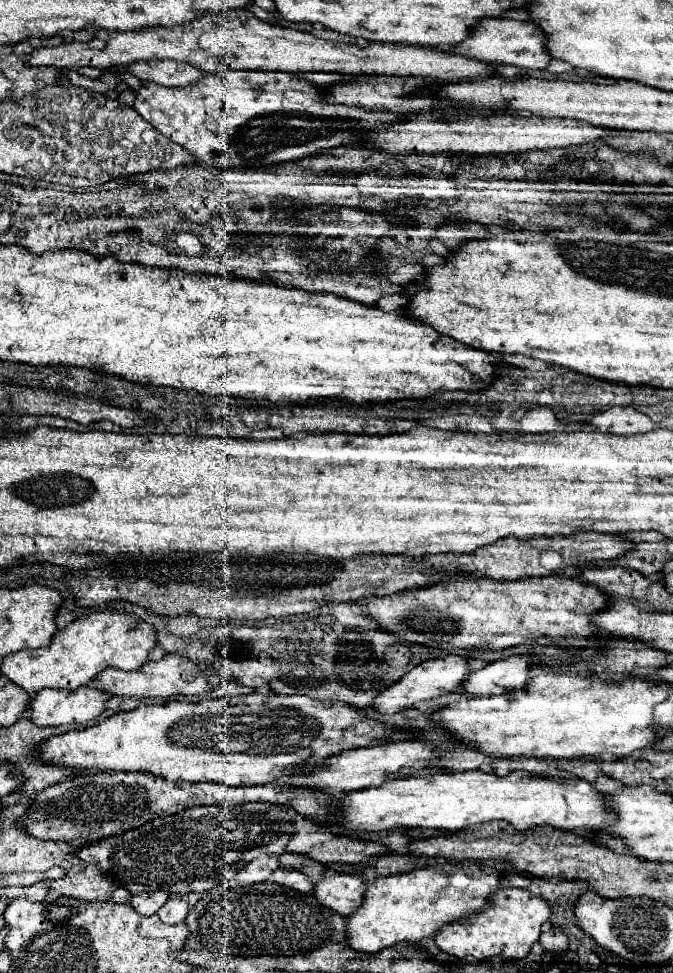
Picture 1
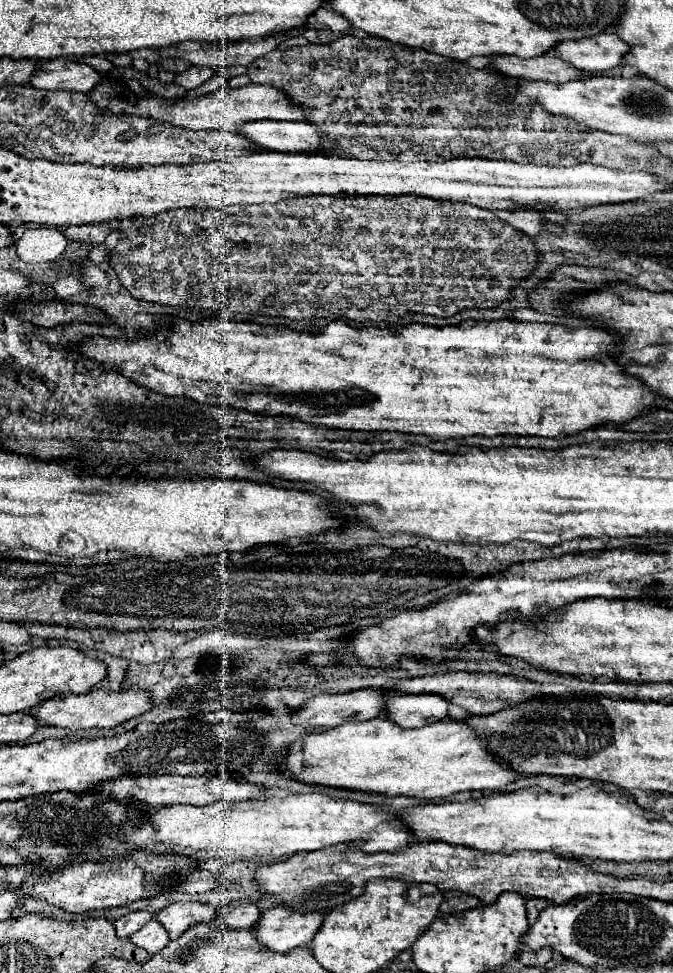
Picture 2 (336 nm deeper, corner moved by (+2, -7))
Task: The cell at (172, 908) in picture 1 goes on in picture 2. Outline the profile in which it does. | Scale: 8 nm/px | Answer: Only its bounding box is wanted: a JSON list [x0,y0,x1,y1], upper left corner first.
[131,920,169,954]

